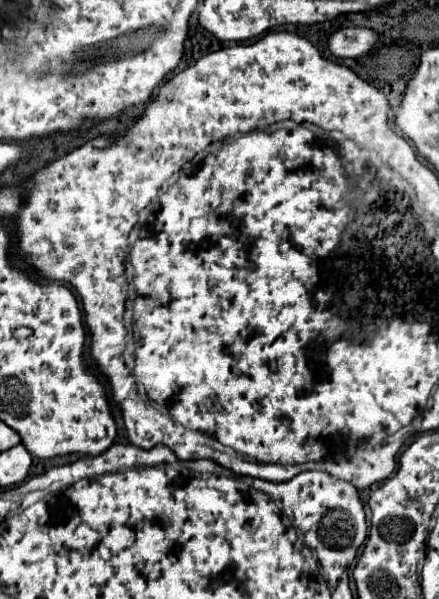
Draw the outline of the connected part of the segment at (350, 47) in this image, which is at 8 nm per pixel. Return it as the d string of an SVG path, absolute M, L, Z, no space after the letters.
M340 28L328 40L328 48L338 58L358 58L378 44L378 34L370 28Z

